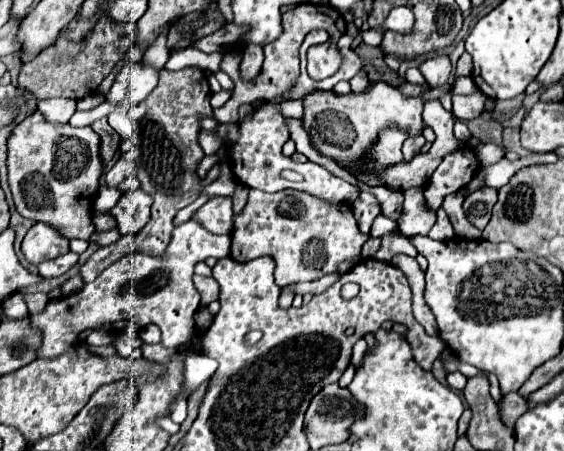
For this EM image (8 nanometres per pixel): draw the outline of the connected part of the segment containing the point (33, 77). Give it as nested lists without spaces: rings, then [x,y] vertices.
[[[101,20],[95,32],[83,44],[57,40],[57,44],[53,44],[35,60],[25,64],[21,68],[21,72],[25,74],[21,74],[19,84],[27,86],[27,90],[31,90],[37,100],[55,98],[55,96],[65,96],[71,100],[85,98],[91,92],[95,92],[103,82],[103,78],[113,70],[113,66],[121,62],[123,54],[127,54],[129,48],[133,46],[133,38],[135,38],[133,24],[111,24],[107,20]]]

